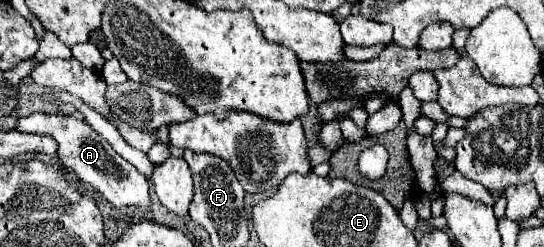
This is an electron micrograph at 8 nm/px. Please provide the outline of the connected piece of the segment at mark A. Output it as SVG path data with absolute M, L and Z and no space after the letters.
M33 113L29 117L21 117L17 127L23 133L37 133L49 135L57 143L57 157L59 161L73 169L77 177L91 187L95 187L109 203L115 207L143 207L149 211L149 181L141 175L129 161L125 161L101 135L97 135L85 119L77 119L73 115L59 115L59 113Z

